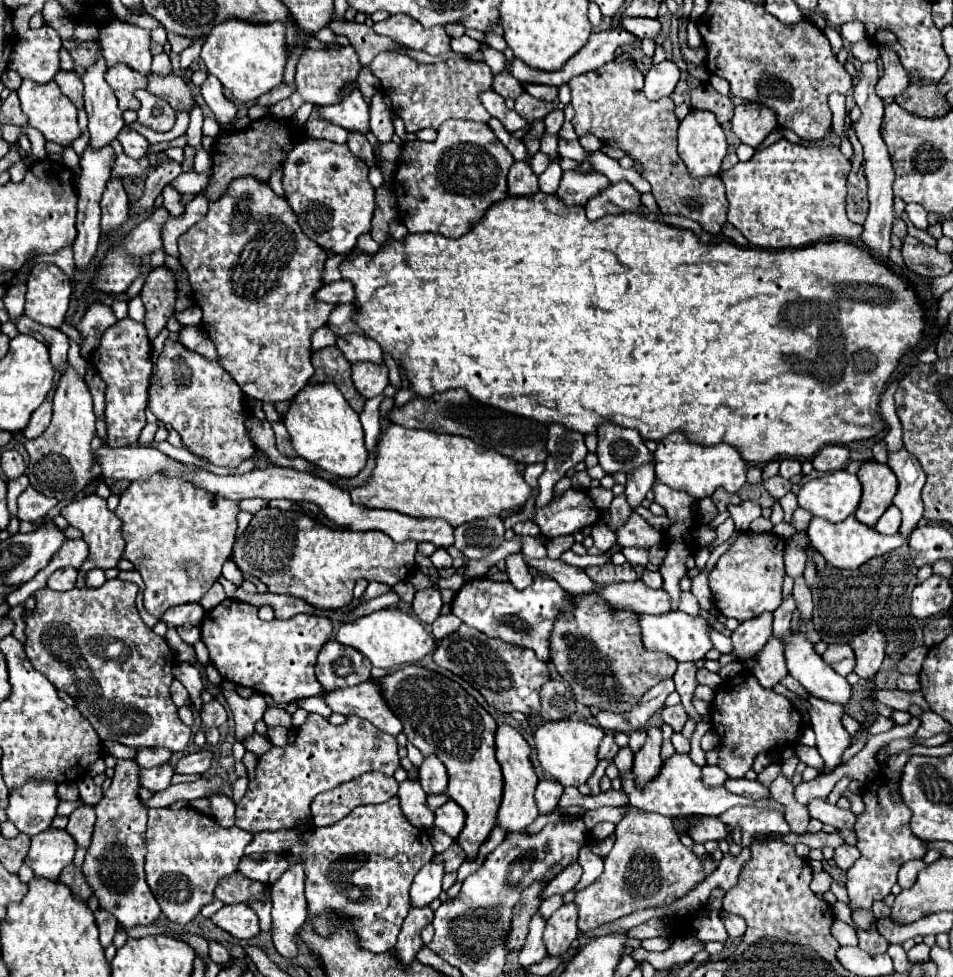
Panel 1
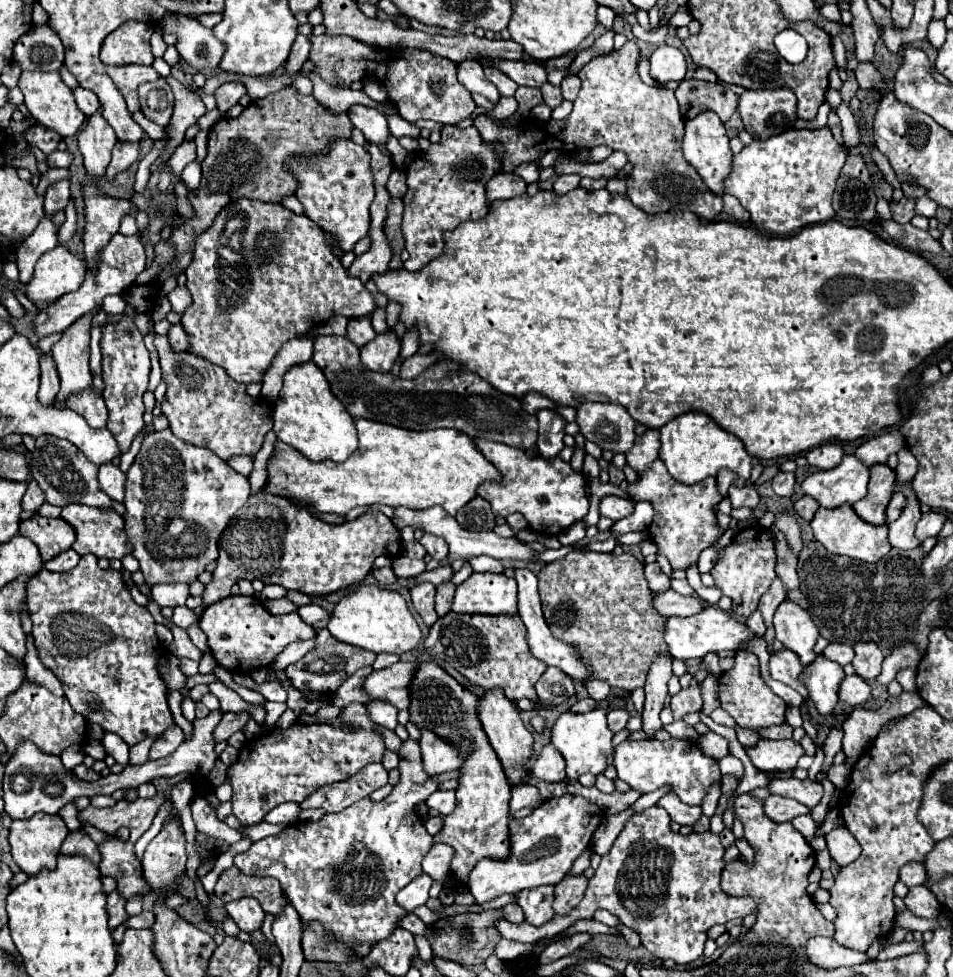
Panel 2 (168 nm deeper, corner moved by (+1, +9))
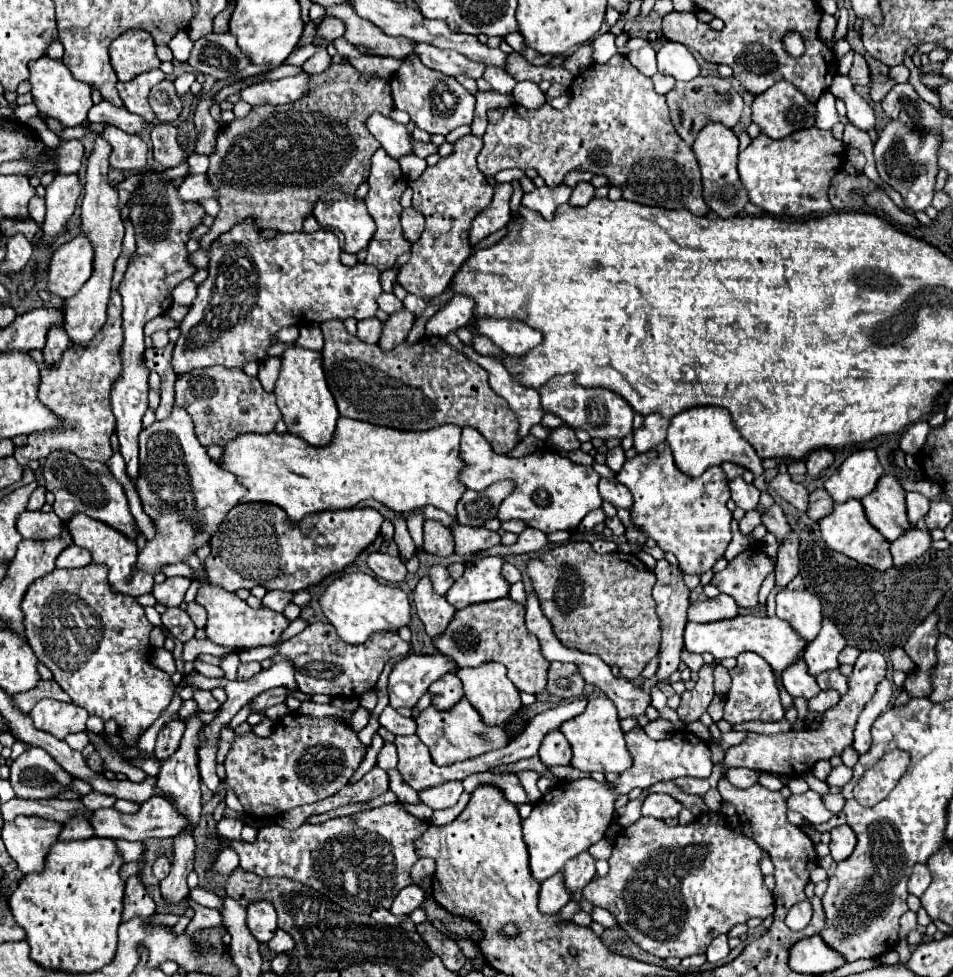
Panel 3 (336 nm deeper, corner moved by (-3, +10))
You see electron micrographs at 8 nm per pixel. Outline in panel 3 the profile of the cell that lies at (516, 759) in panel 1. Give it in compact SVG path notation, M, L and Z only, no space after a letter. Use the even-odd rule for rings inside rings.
M486 662L478 668L460 668L458 670L458 678L464 684L464 692L466 692L466 700L478 708L478 714L482 716L486 726L506 726L508 720L512 716L516 716L520 704L520 692L516 690L516 686L508 680L506 676L506 668L498 662Z

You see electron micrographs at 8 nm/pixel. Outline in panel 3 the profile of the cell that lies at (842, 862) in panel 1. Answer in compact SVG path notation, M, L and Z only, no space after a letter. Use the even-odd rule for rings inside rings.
M848 824L836 826L830 830L832 842L830 842L830 856L834 858L834 862L842 862L846 858L850 858L850 854L854 852L856 846L856 834L852 832L852 828Z

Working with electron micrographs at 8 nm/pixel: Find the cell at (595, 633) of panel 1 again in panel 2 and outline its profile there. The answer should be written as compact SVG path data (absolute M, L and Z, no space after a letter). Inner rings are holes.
M584 547L572 549L564 559L542 567L538 591L552 635L578 647L584 663L594 669L590 679L604 679L612 687L634 691L644 687L656 655L668 651L668 645L662 641L666 617L654 609L644 565L630 553L614 555L586 551Z

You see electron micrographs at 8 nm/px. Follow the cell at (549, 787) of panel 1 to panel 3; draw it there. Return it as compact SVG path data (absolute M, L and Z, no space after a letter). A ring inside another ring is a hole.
M550 732L550 736L546 736L546 740L542 740L540 752L538 752L540 760L544 766L554 768L554 766L566 766L570 764L570 744L568 740L562 736L562 732Z

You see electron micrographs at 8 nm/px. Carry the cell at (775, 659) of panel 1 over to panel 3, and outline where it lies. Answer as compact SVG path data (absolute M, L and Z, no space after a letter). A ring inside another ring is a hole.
M798 658L794 664L790 664L782 672L782 682L784 682L784 688L788 690L790 696L802 696L802 698L810 700L820 692L816 680L810 678L810 674L808 674L804 658Z

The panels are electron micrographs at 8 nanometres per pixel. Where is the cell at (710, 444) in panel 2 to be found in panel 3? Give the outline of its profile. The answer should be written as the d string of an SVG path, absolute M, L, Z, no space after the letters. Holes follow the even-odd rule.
M696 406L696 408L688 408L688 410L676 414L670 420L666 442L670 444L678 470L692 478L700 476L706 468L720 466L724 462L740 464L746 470L750 470L754 476L760 476L764 472L760 456L756 454L752 444L746 442L740 436L740 432L734 428L730 412L726 412L720 406Z

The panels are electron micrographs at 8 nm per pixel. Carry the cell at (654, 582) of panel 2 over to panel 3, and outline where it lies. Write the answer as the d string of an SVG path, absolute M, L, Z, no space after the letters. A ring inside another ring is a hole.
M658 560L656 568L656 584L652 590L652 596L658 604L658 616L662 620L662 642L660 642L660 650L658 650L658 670L656 670L656 678L658 682L668 682L668 678L678 670L680 664L680 654L682 654L682 628L686 626L686 608L688 608L688 596L690 590L684 586L682 580L682 572L678 568L674 568L672 564L668 564L666 560Z

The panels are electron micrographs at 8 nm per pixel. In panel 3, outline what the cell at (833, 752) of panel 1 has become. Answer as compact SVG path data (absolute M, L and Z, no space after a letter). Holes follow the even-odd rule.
M824 618L820 634L804 650L808 674L816 678L824 670L836 670L840 666L838 654L842 652L844 646L846 646L846 642L844 642L842 634L838 632L838 628L828 618Z

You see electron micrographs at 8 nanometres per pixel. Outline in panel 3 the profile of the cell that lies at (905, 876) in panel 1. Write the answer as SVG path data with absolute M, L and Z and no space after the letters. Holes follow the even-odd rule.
M916 864L912 870L912 876L908 880L908 892L914 896L922 896L922 892L928 888L932 876L926 864Z

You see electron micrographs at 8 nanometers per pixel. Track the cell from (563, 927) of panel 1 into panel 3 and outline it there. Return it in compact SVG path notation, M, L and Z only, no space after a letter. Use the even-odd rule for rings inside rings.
M584 852L582 856L578 856L578 860L570 860L570 864L566 864L566 868L564 868L566 890L570 894L574 894L580 888L584 888L594 876L596 876L594 858L588 852Z

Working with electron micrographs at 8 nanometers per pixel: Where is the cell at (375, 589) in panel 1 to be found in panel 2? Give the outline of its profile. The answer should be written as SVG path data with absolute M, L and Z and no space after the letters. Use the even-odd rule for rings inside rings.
M380 567L380 569L374 569L372 573L374 573L374 577L378 579L380 585L392 585L392 583L396 583L396 575L394 575L392 567Z

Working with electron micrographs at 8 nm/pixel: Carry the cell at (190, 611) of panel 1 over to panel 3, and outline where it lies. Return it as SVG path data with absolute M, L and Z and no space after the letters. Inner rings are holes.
M176 576L176 578L166 578L162 584L154 584L152 594L158 600L158 604L164 606L180 606L184 602L184 594L190 586L188 578Z

